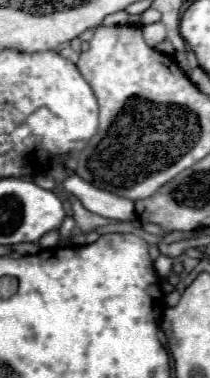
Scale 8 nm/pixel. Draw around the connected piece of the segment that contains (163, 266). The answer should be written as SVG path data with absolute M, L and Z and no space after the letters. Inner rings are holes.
M163 254L155 260L155 270L157 270L157 274L159 274L161 278L167 278L167 276L169 276L171 266L173 266L173 260L167 258L167 256L163 256Z

